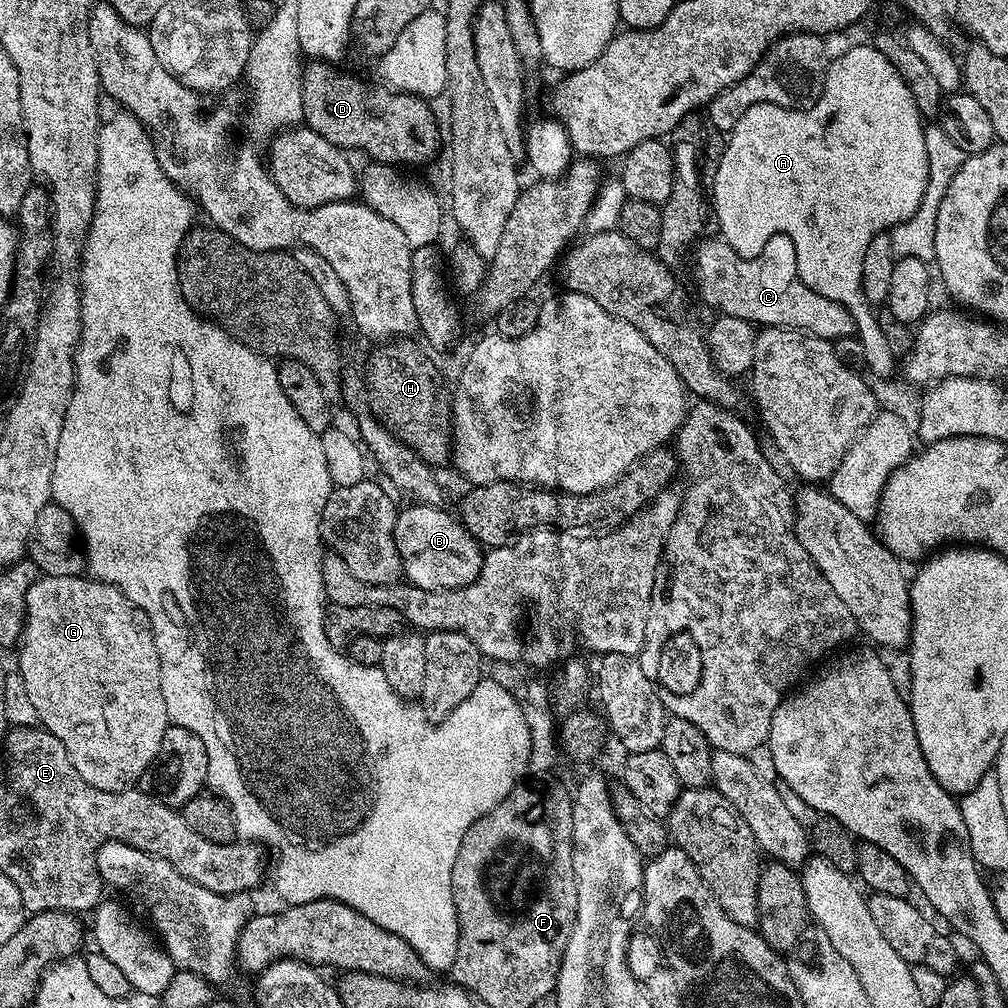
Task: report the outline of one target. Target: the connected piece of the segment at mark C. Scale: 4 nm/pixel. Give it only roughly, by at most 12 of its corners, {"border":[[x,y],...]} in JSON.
{"border":[[779,232],[740,256],[701,239],[692,280],[713,313],[829,342],[852,315],[800,280]]}

